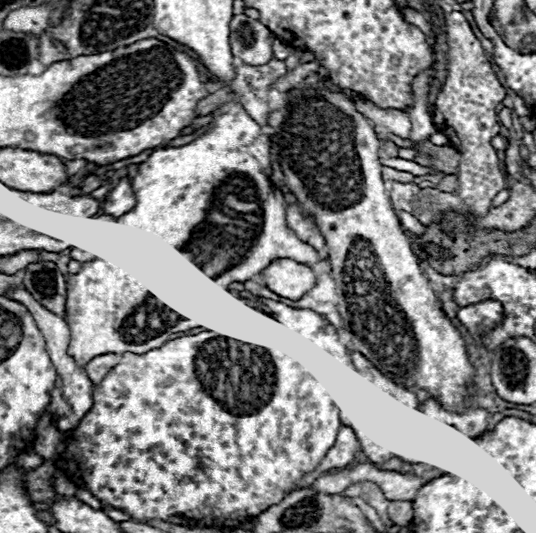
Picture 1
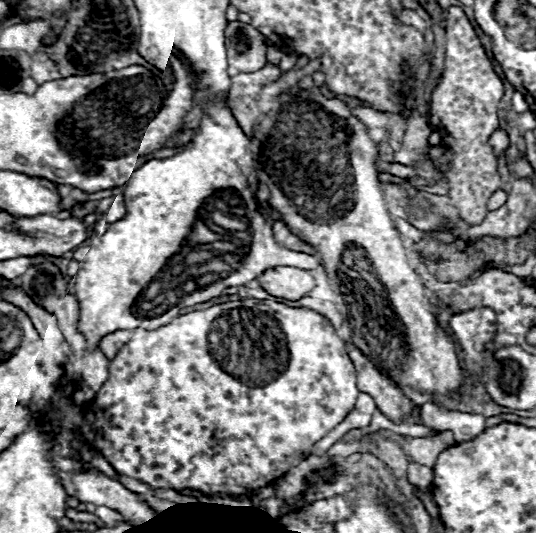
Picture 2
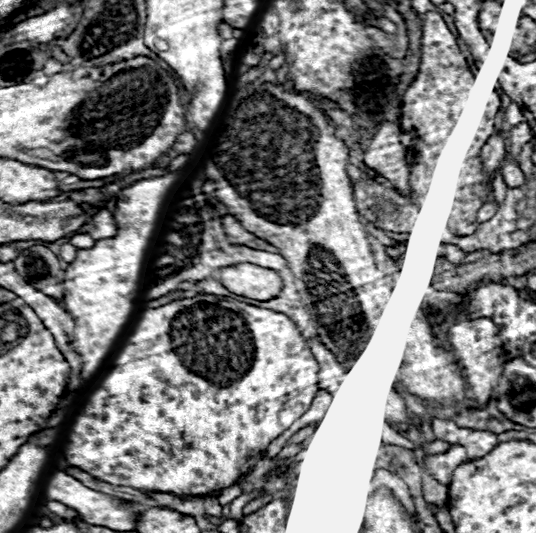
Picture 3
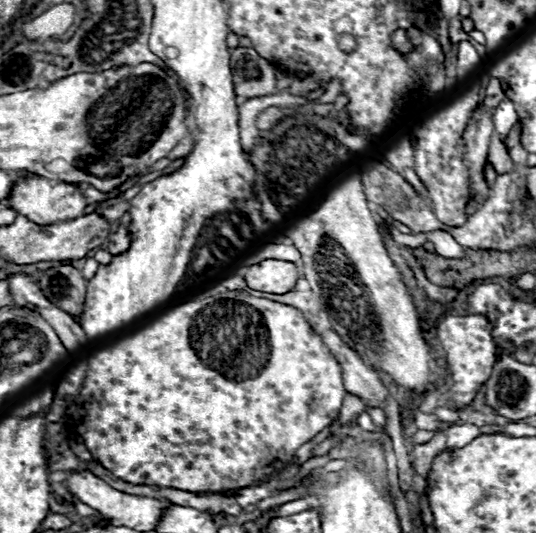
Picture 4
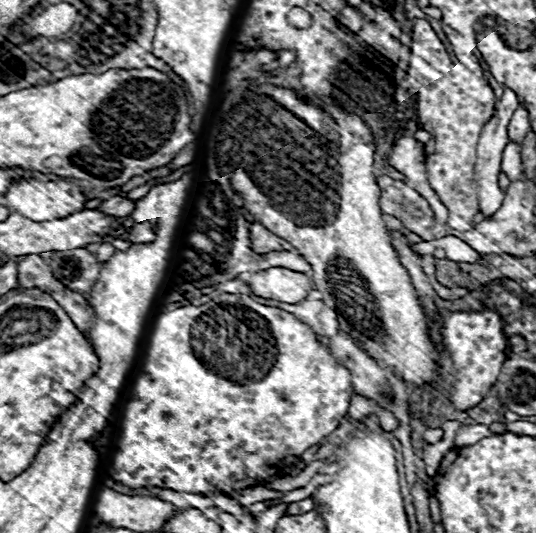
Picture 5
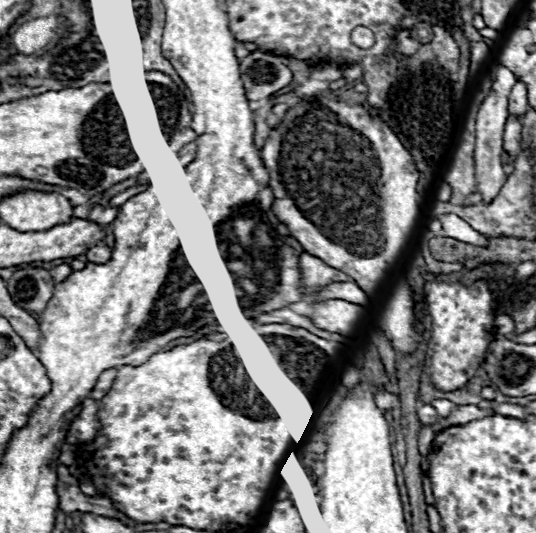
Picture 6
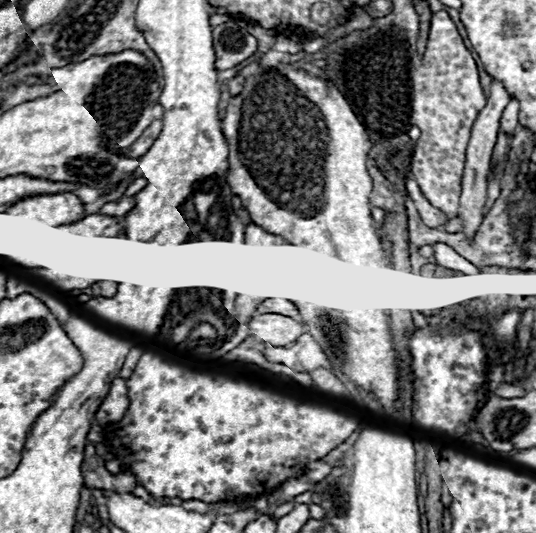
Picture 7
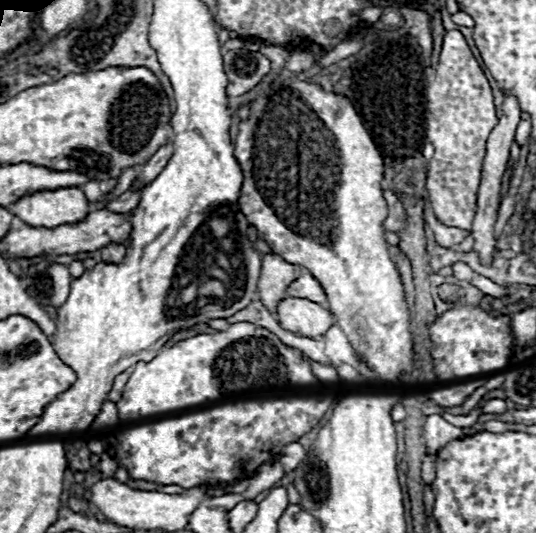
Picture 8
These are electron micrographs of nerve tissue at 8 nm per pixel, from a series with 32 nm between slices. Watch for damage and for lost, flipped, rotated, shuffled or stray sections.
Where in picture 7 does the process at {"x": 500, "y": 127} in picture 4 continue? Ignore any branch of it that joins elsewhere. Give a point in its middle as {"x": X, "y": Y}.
{"x": 510, "y": 120}

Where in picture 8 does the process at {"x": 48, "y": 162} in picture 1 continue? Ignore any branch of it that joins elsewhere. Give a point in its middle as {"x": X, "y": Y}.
{"x": 47, "y": 208}

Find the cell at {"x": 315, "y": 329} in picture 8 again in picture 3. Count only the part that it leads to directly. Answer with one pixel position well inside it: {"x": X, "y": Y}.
{"x": 253, "y": 282}

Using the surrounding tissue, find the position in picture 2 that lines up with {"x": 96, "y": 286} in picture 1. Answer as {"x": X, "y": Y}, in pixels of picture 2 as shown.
{"x": 108, "y": 262}

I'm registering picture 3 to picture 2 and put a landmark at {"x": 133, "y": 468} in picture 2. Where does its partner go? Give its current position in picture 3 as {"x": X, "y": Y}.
{"x": 91, "y": 465}

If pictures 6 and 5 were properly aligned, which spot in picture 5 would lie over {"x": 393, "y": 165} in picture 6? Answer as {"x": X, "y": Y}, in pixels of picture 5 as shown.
{"x": 351, "y": 136}

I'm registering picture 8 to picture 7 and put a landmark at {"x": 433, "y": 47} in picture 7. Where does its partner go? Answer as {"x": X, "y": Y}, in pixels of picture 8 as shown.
{"x": 446, "y": 65}

